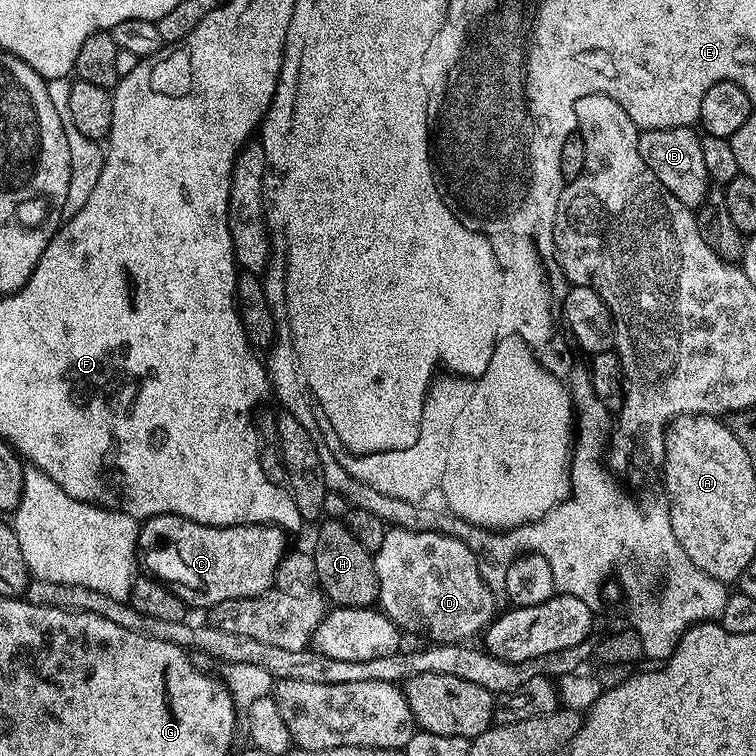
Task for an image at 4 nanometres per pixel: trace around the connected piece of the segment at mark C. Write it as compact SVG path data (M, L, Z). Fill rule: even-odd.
M151 516L140 529L138 556L149 573L161 584L171 586L184 603L196 608L224 604L234 600L250 600L269 591L276 583L276 571L289 551L289 537L274 524L235 524L229 528L212 528L181 516Z

